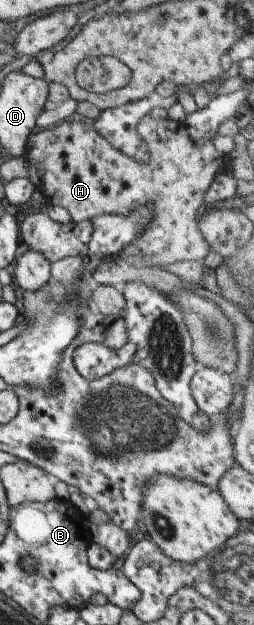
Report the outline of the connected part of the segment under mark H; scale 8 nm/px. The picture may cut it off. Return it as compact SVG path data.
M147 114L141 118L141 121L137 124L137 131L141 134L142 140L146 144L146 148L149 154L148 160L146 162L137 161L135 158L129 157L125 155L120 149L113 147L112 143L109 143L108 139L105 139L99 131L94 130L91 125L83 122L72 122L65 121L61 124L52 128L52 130L37 130L34 137L29 137L29 141L27 141L26 145L26 153L25 157L29 160L29 162L33 162L38 164L38 167L42 171L41 176L41 190L44 194L44 197L48 203L53 204L54 206L63 206L71 215L73 221L80 220L92 220L101 214L119 214L121 216L128 216L135 210L142 208L146 204L150 204L154 206L155 209L155 221L153 221L152 229L137 237L129 243L128 246L124 247L123 251L117 258L126 261L128 264L131 264L135 267L152 267L153 269L161 269L166 266L170 266L171 263L175 263L175 261L203 261L204 257L211 251L210 243L205 239L205 236L201 233L199 229L199 217L197 216L199 213L199 209L202 209L201 206L203 204L204 195L207 191L208 187L211 185L213 178L221 171L227 171L231 169L230 165L230 155L226 155L224 153L219 153L215 146L213 145L212 138L205 138L202 142L196 144L192 143L192 137L188 132L187 126L184 122L176 122L173 120L161 120L154 119L153 117Z

